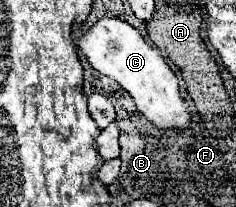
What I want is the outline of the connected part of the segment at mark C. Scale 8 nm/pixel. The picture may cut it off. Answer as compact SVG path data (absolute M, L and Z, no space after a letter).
M103 17L99 19L91 29L83 31L79 35L77 47L83 51L91 67L99 71L101 75L117 79L117 83L131 95L131 93L141 93L145 87L145 101L149 101L149 113L143 113L155 127L159 129L189 129L191 117L185 101L179 95L179 79L163 59L163 55L153 49L143 35L133 29L127 21L119 21L117 17Z

